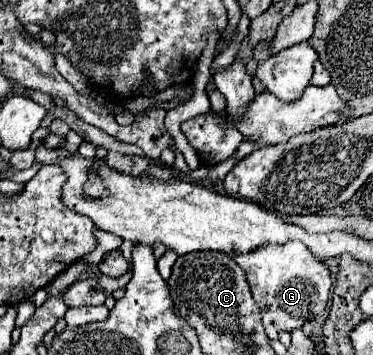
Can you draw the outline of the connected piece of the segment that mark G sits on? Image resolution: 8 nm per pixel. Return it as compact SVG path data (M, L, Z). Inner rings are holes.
M287 242L280 247L262 245L252 253L234 257L234 261L246 271L254 301L262 311L262 325L270 339L276 339L280 331L302 327L306 321L314 319L326 309L332 285L330 271L300 242Z

